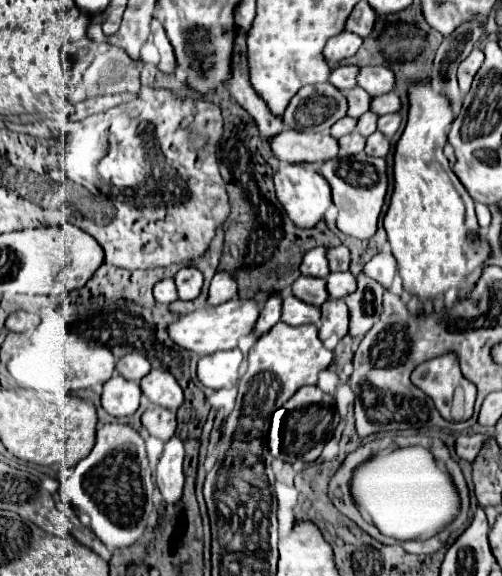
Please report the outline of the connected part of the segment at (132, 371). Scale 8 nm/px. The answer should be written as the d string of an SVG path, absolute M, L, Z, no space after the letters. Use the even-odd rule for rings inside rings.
M128 353L116 361L116 373L128 381L138 383L148 371L150 371L150 363L138 353Z

